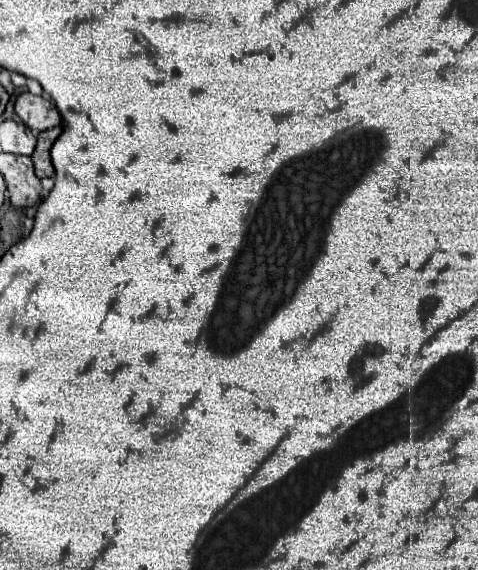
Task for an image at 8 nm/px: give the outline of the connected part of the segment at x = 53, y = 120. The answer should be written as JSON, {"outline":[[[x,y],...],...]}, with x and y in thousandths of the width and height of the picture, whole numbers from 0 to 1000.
{"outline":[[[42,163],[33,174],[33,202],[42,212],[71,230],[96,230],[117,219],[126,219],[126,198],[121,191],[92,170],[75,170],[67,163]]]}

